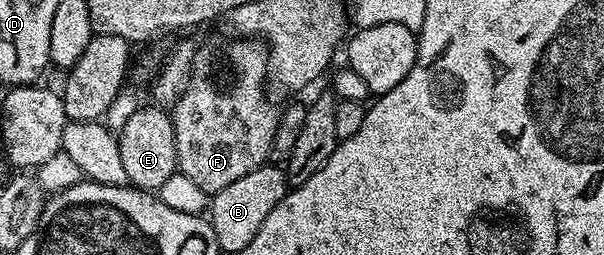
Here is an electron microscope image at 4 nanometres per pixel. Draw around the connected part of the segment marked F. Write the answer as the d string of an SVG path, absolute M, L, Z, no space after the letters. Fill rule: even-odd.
M234 38L221 52L214 48L207 56L195 55L192 75L182 96L172 105L172 119L176 134L176 158L178 172L186 175L202 192L213 194L224 190L236 178L244 178L252 170L267 163L270 146L278 125L279 109L266 101L268 84L268 52L263 41L258 38ZM226 63L230 76L214 76L214 68Z

